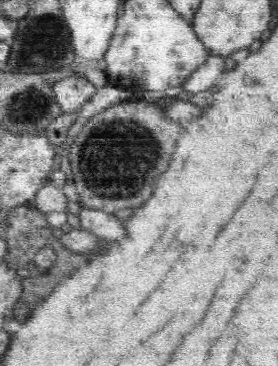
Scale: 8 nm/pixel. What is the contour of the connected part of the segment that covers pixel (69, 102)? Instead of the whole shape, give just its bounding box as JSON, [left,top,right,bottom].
[53,73,97,113]

